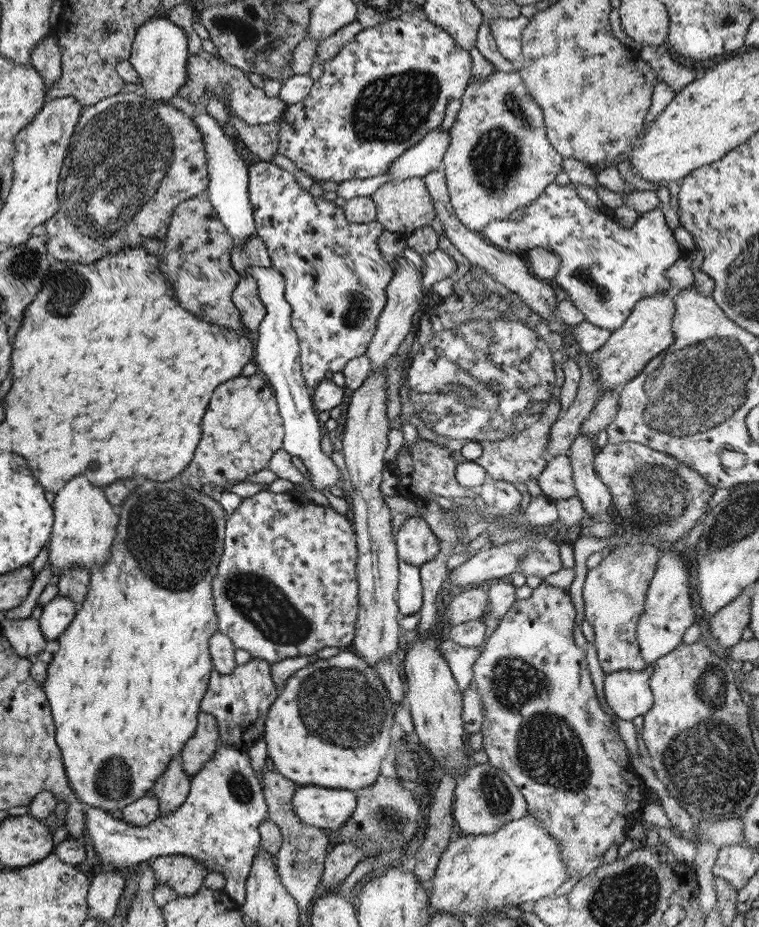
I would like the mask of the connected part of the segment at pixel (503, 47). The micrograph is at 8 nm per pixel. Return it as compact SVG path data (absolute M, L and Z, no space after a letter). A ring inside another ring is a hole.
M520 15L511 19L489 19L488 22L497 50L505 60L515 64L522 53L520 36L529 18Z

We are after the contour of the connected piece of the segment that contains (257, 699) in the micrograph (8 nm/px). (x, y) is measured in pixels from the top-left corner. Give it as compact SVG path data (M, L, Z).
M252 658L247 664L236 665L227 675L212 669L199 708L207 714L212 714L216 720L219 744L239 747L246 751L262 736L268 709L278 693L279 690L271 680L270 663Z

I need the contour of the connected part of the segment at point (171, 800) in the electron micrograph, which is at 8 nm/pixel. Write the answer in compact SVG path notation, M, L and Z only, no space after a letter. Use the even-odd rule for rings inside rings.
M177 754L150 789L157 797L160 814L173 812L185 800L189 787L190 779L180 763L180 754Z

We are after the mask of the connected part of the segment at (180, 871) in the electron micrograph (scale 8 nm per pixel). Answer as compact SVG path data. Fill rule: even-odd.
M181 855L155 857L146 864L152 870L153 882L167 884L176 896L191 896L198 892L203 877L208 873L195 859Z

